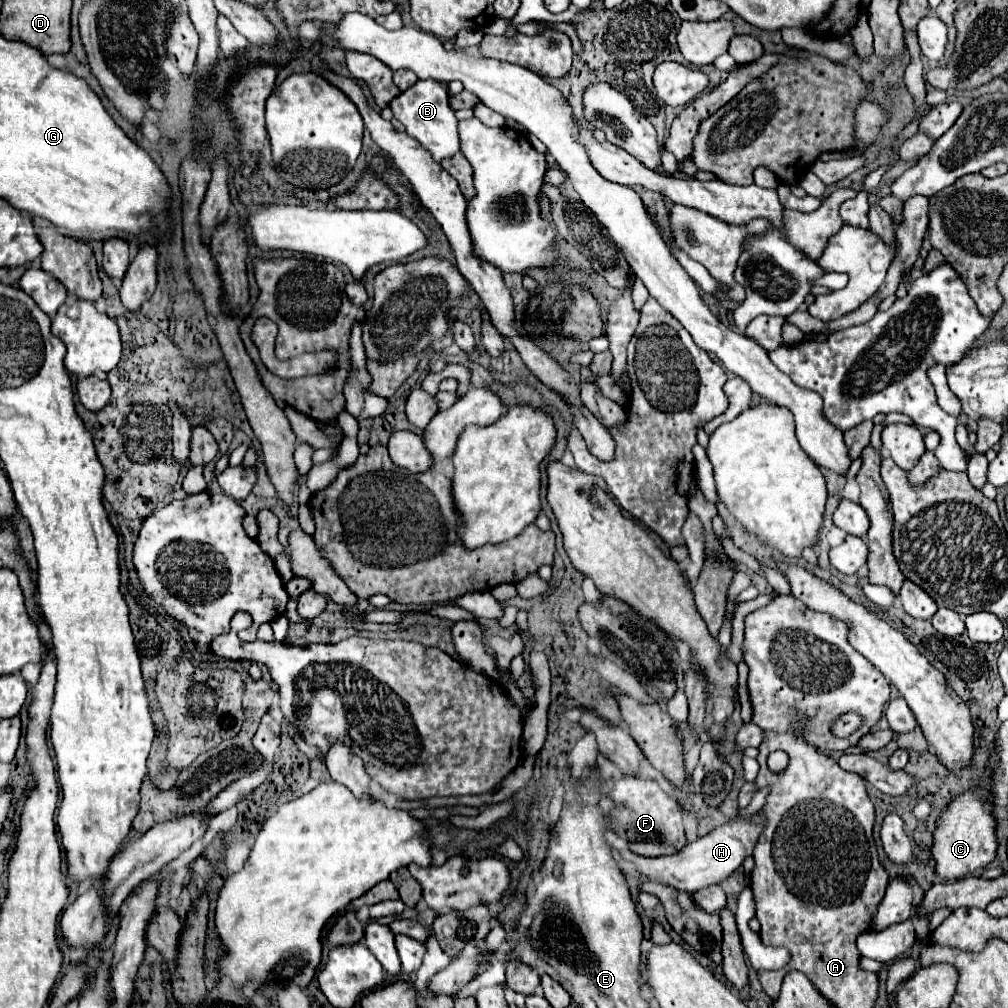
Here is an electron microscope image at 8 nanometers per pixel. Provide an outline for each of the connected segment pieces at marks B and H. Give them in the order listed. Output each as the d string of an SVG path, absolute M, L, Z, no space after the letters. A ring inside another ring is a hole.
M418 80L414 86L410 86L406 92L402 92L400 96L396 96L390 104L390 108L394 110L394 118L398 118L404 126L406 126L406 132L416 138L428 152L432 152L434 160L442 160L442 158L448 158L448 156L454 156L458 150L460 150L460 138L458 138L458 120L454 116L454 110L450 108L450 102L448 102L448 88L446 84L438 82L438 80Z
M756 812L748 818L736 816L728 824L722 824L714 828L710 834L688 842L678 854L672 856L660 856L660 858L644 858L634 852L622 852L622 858L628 862L634 862L636 868L646 874L650 880L660 880L664 884L674 886L676 890L684 892L698 892L700 888L706 888L710 884L720 884L726 880L734 870L742 866L742 862L752 856L754 844L758 842L758 836L762 834L762 828L766 826L766 816L762 812Z

